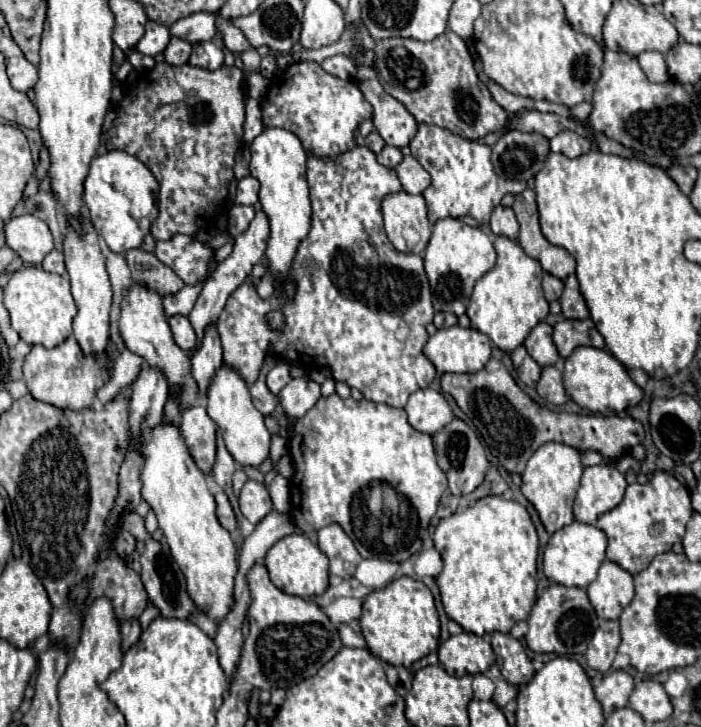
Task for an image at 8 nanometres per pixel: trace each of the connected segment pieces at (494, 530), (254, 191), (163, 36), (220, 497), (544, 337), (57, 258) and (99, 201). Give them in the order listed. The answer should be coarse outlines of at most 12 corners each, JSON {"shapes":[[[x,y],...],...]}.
{"shapes":[[[480,498],[442,518],[446,614],[510,632],[536,602],[524,506]],[[252,176],[238,182],[236,204],[258,204],[260,182]],[[148,20],[136,50],[146,56],[164,52],[168,28]],[[224,492],[216,496],[218,522],[232,532],[236,518],[228,496]],[[540,322],[524,348],[540,366],[560,358],[552,342],[552,326]],[[52,250],[44,258],[46,272],[64,276],[62,252]],[[120,150],[96,156],[84,202],[112,252],[158,216],[156,178]]]}

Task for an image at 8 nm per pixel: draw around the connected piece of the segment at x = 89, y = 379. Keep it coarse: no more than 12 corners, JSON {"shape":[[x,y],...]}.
{"shape":[[74,336],[36,344],[24,380],[60,410],[92,406],[118,350],[84,354]]}

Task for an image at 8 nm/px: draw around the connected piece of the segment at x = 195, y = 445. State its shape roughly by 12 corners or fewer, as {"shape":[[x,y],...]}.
{"shape":[[204,402],[184,410],[180,430],[198,468],[216,462],[216,422]]}

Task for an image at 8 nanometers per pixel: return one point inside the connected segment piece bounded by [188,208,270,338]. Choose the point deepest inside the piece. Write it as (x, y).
(249, 247)

